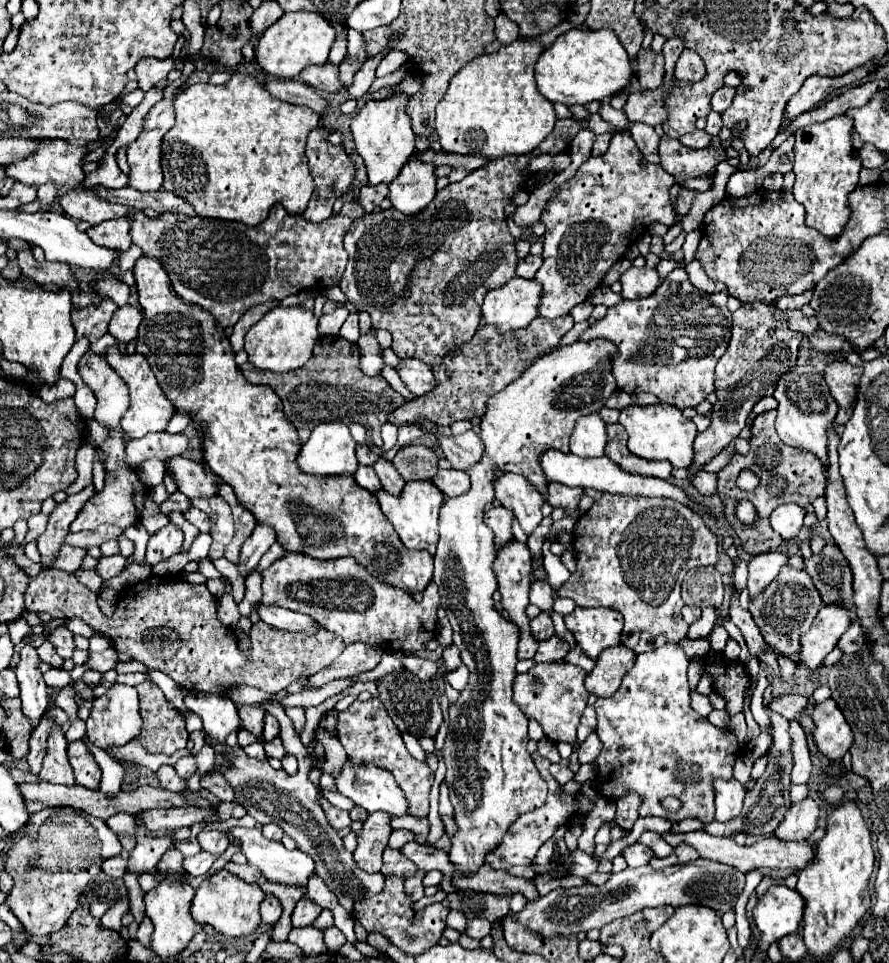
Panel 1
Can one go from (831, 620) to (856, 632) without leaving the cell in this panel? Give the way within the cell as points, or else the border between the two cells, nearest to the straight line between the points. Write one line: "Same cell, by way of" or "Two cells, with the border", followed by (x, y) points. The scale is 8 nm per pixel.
Two cells, with the border (822, 667), (823, 660), (825, 660), (825, 658), (837, 647), (837, 644), (839, 643), (841, 636), (847, 631), (849, 624), (853, 623)

